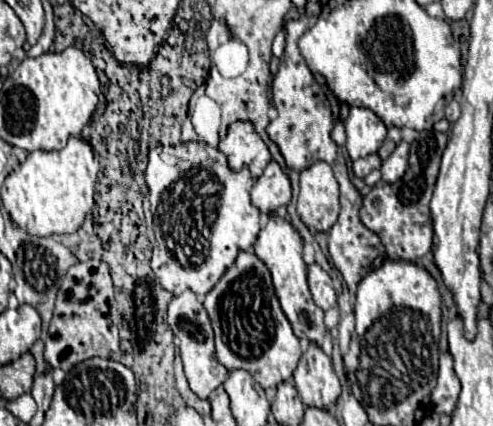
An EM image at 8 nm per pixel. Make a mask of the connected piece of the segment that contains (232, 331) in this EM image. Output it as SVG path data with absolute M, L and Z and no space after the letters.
M242 252L238 256L234 266L220 278L218 286L206 294L204 308L212 320L220 364L228 370L248 370L264 390L292 380L292 372L302 356L300 342L294 338L290 322L286 322L278 306L270 270L266 270L254 252Z

